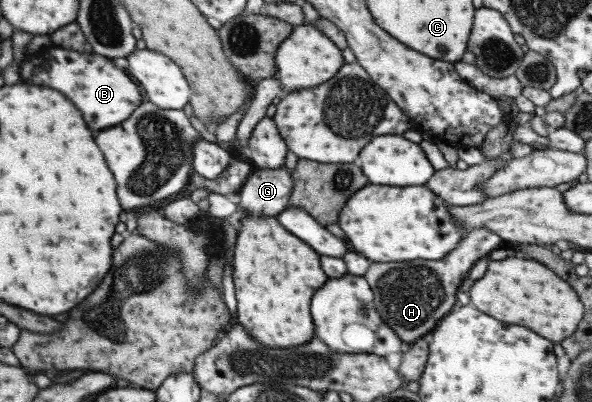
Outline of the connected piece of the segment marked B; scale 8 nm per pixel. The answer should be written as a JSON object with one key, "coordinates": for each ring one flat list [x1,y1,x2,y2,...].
{"coordinates":[[54,46,49,49,48,56,50,60,44,66,33,66,24,59,19,67,20,81,34,82,34,86,48,86,64,94,82,112,86,126,90,126,92,130,104,130,126,120,141,103,139,86,134,84,122,68,116,67,114,60,106,59,94,52,85,54]]}

